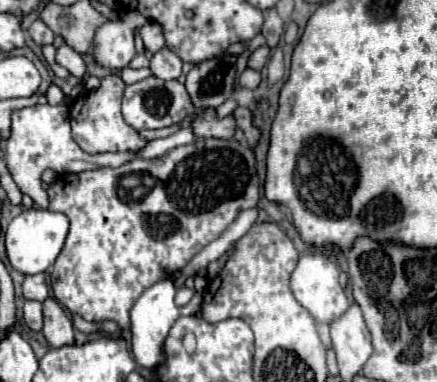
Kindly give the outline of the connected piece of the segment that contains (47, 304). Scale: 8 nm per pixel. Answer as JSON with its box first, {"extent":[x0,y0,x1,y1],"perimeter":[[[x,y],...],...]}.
{"extent":[42,298,76,348],"perimeter":[[[46,298],[42,302],[44,306],[44,338],[52,348],[72,346],[76,344],[76,330],[70,322],[70,316],[64,312],[64,308],[58,304],[56,298]]]}

